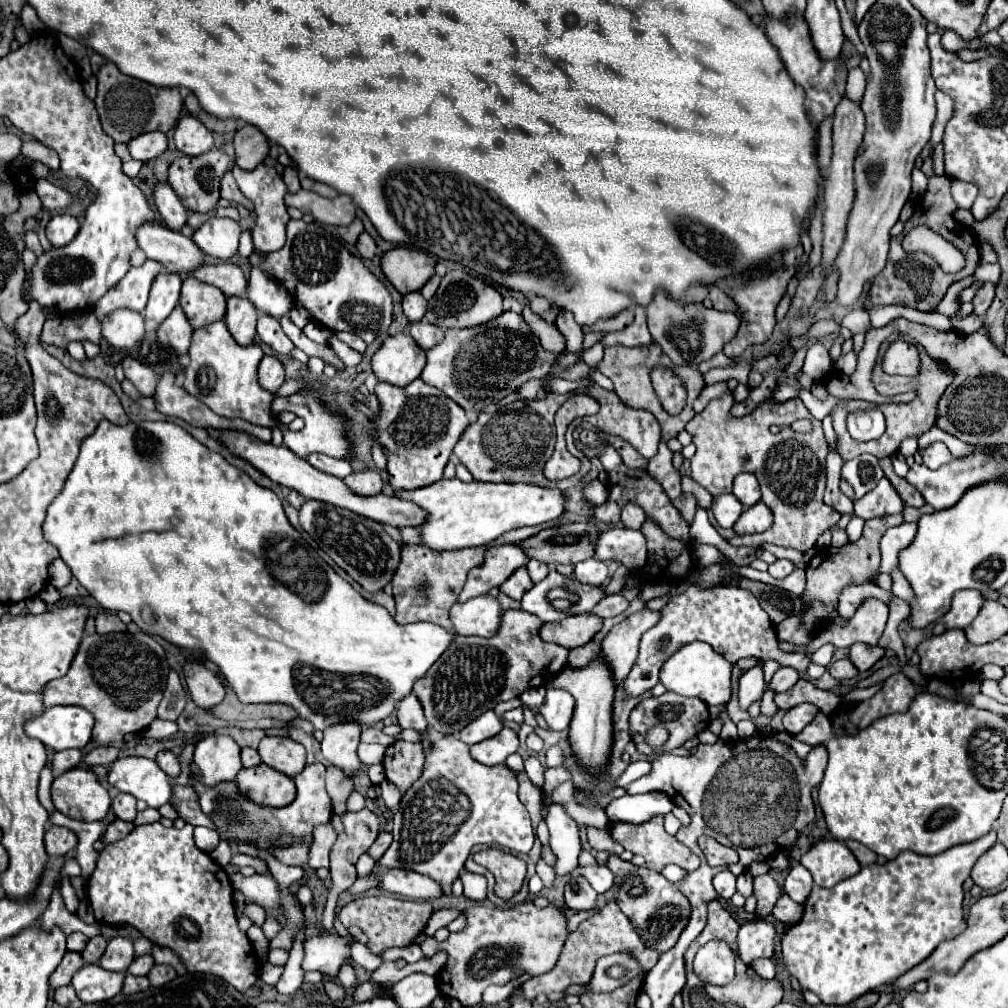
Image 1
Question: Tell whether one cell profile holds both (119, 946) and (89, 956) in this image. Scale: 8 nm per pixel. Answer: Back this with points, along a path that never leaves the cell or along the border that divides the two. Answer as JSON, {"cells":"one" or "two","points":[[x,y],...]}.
{"cells":"two","points":[[99,962],[99,960],[102,958],[102,955],[104,954],[104,951],[106,950],[106,947],[108,946],[108,940]]}

